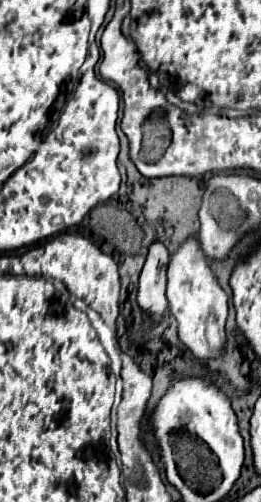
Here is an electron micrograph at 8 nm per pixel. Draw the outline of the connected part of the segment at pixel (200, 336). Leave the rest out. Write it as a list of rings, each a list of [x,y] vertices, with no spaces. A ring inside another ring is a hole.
[[[188,239],[170,257],[168,265],[168,291],[170,313],[178,321],[178,337],[198,359],[216,359],[226,347],[226,317],[228,317],[228,295],[218,285],[214,271],[208,265],[206,255],[196,239]]]

